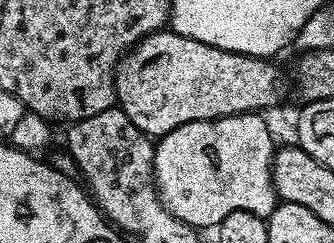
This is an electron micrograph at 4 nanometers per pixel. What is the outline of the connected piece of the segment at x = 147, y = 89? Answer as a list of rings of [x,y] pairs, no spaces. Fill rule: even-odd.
[[[171,28],[156,30],[150,36],[141,38],[116,66],[116,106],[126,112],[126,116],[130,116],[133,124],[144,134],[156,140],[182,124],[225,118],[231,114],[268,112],[271,106],[278,105],[287,96],[288,90],[290,94],[289,75],[287,78],[283,68],[274,63],[272,58],[235,54],[199,43],[198,40],[176,34]]]

